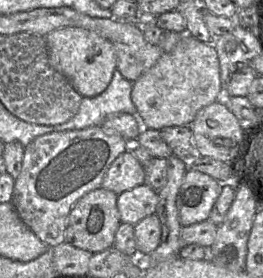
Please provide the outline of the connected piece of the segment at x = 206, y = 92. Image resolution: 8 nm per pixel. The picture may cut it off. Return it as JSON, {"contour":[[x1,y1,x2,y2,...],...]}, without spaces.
{"contour":[[184,33,169,52,133,83,131,99,142,127,160,131,165,127,190,125,199,110,222,97,220,65,213,44]]}

